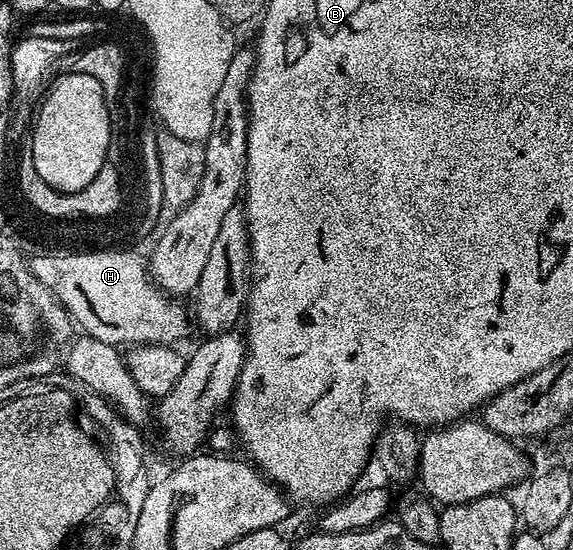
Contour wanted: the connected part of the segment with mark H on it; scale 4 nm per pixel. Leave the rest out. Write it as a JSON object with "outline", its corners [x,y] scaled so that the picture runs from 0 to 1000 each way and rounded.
{"outline":[[[208,451],[197,462],[173,462],[154,464],[150,467],[120,467],[120,469],[73,469],[66,476],[61,476],[61,495],[68,498],[68,504],[75,511],[82,513],[79,524],[86,524],[92,531],[92,538],[99,538],[99,545],[124,573],[124,584],[133,595],[138,593],[147,609],[155,615],[168,615],[169,618],[183,618],[183,625],[192,629],[204,629],[209,633],[229,633],[241,627],[274,627],[277,624],[290,625],[312,625],[312,620],[326,607],[326,598],[337,593],[335,580],[330,576],[330,564],[318,556],[318,547],[307,545],[300,536],[288,533],[271,518],[271,507],[265,505],[258,478],[243,462],[234,462],[234,453],[229,451]]]}

